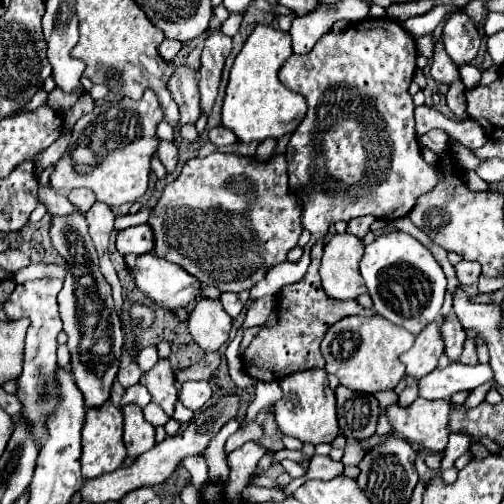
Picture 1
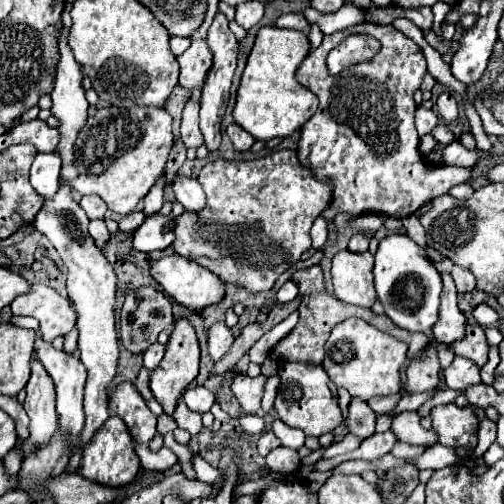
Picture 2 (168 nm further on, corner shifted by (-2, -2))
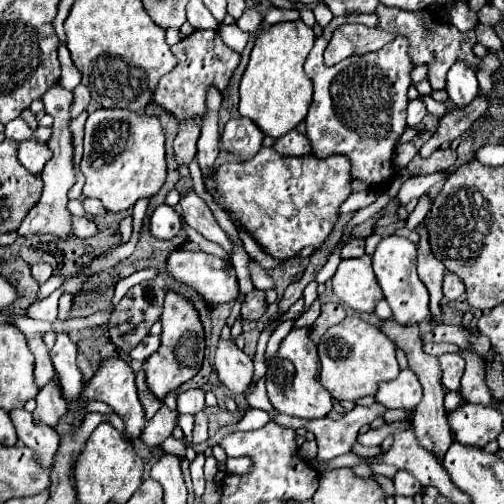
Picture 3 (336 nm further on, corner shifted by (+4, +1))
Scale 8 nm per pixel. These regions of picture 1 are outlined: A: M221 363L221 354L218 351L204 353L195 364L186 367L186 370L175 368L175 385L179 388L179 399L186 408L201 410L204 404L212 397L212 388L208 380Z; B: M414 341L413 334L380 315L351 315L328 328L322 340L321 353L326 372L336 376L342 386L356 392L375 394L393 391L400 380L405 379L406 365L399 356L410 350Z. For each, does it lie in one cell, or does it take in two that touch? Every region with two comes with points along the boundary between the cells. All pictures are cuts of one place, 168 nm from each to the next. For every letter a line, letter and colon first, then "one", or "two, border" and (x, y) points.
A: two, border (207, 381), (187, 380), (179, 388)
B: one

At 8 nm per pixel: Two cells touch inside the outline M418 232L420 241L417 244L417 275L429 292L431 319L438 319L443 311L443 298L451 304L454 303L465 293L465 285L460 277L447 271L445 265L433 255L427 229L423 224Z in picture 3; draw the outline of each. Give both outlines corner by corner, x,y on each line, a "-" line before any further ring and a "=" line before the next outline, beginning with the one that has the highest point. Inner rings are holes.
422,224
418,228
420,241
417,244
417,275
429,292
429,310
431,319
438,319
442,315
443,279
447,269
436,259
429,244
427,229
=
447,271
443,279
444,298
451,304
455,302
463,293
465,293
465,285
460,277

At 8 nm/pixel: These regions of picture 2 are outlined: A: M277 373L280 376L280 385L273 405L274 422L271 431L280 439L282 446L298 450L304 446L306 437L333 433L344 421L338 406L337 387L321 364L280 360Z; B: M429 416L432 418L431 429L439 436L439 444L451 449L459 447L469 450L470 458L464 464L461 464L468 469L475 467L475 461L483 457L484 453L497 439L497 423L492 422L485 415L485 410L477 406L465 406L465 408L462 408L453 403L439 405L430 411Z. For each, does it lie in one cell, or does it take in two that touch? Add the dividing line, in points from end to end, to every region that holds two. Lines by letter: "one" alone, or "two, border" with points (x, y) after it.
A: two, border (273, 414), (291, 427), (301, 429), (307, 436)
B: two, border (469, 406), (479, 421), (477, 443), (469, 453)

